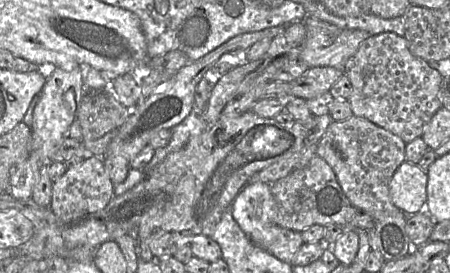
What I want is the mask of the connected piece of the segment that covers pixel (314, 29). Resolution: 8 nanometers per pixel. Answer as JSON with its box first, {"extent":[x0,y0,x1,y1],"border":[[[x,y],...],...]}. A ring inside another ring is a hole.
{"extent":[297,17,372,70],"border":[[[305,17],[304,24],[306,26],[305,46],[297,60],[306,63],[309,68],[329,66],[344,70],[347,60],[356,53],[361,43],[372,36],[365,30],[341,29],[315,17]]]}

